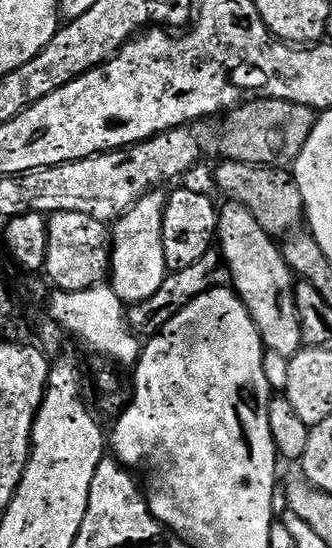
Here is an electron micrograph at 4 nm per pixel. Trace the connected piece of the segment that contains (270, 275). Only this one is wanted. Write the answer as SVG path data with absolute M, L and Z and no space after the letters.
M228 202L221 207L217 217L217 239L228 264L231 287L248 308L248 316L265 347L291 359L304 343L296 304L296 278L289 270L283 249L268 232L262 230L248 208L239 202Z

